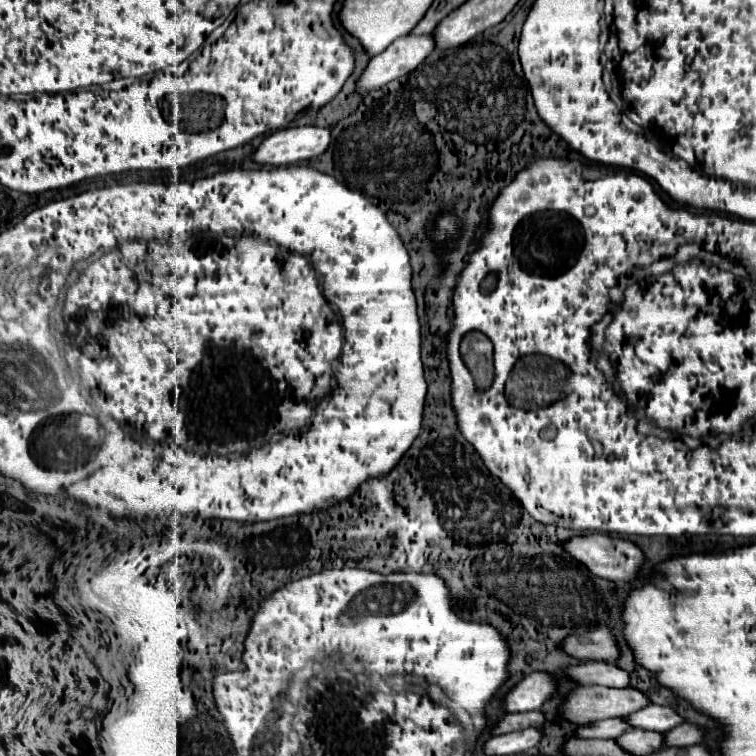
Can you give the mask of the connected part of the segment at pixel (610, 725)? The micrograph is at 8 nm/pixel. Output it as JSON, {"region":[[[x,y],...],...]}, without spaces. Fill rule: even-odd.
{"region":[[[608,718],[608,720],[600,720],[594,724],[580,726],[576,730],[576,736],[578,738],[618,738],[630,728],[632,726],[624,718]]]}

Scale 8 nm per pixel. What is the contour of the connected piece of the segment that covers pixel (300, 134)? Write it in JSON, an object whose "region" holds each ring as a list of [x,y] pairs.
{"region":[[[318,126],[286,128],[268,136],[254,152],[254,162],[288,166],[320,156],[330,146],[330,130]]]}

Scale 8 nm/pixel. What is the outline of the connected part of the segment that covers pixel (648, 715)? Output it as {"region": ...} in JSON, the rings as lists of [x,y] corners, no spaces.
{"region":[[[650,704],[648,708],[634,712],[632,716],[628,716],[628,720],[632,720],[634,728],[648,728],[658,732],[668,732],[684,722],[684,718],[676,710],[668,706],[656,706],[656,704]]]}

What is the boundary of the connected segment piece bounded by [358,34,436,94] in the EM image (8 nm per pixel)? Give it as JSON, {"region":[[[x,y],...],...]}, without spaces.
{"region":[[[406,34],[400,36],[394,44],[390,44],[382,54],[374,56],[364,70],[360,82],[358,82],[358,92],[372,92],[388,84],[390,80],[402,78],[416,70],[436,48],[434,34]]]}

